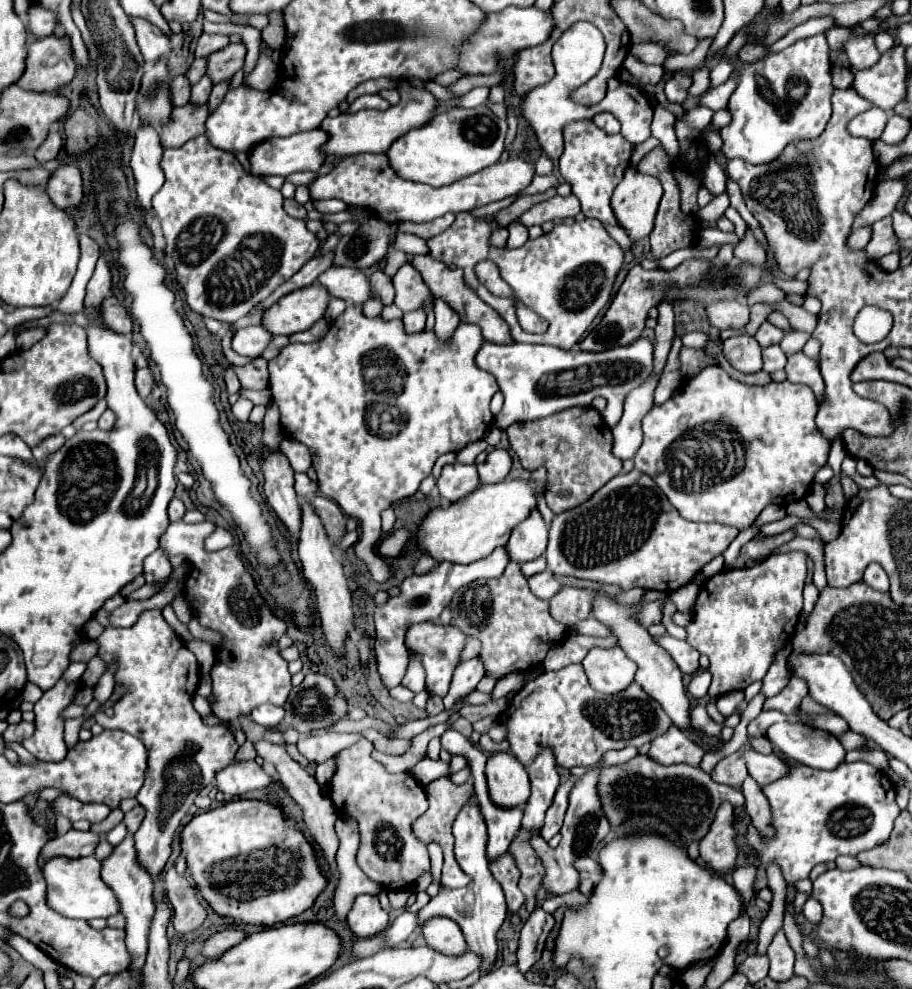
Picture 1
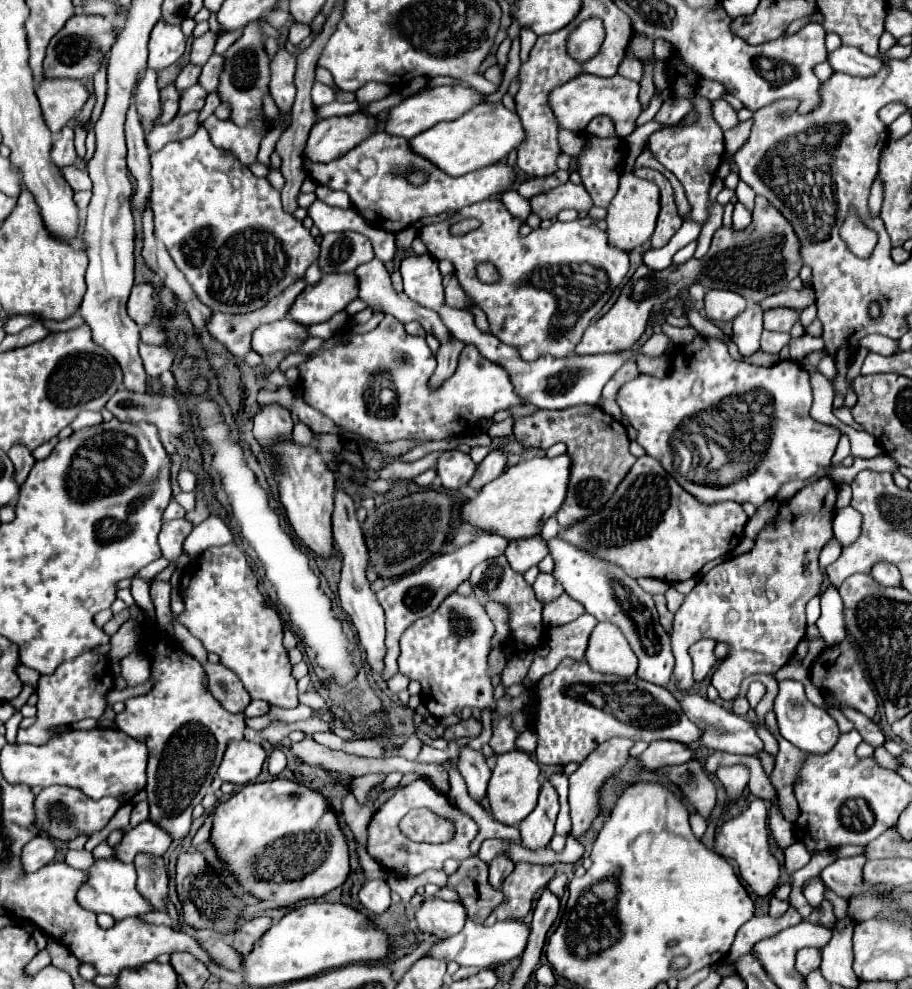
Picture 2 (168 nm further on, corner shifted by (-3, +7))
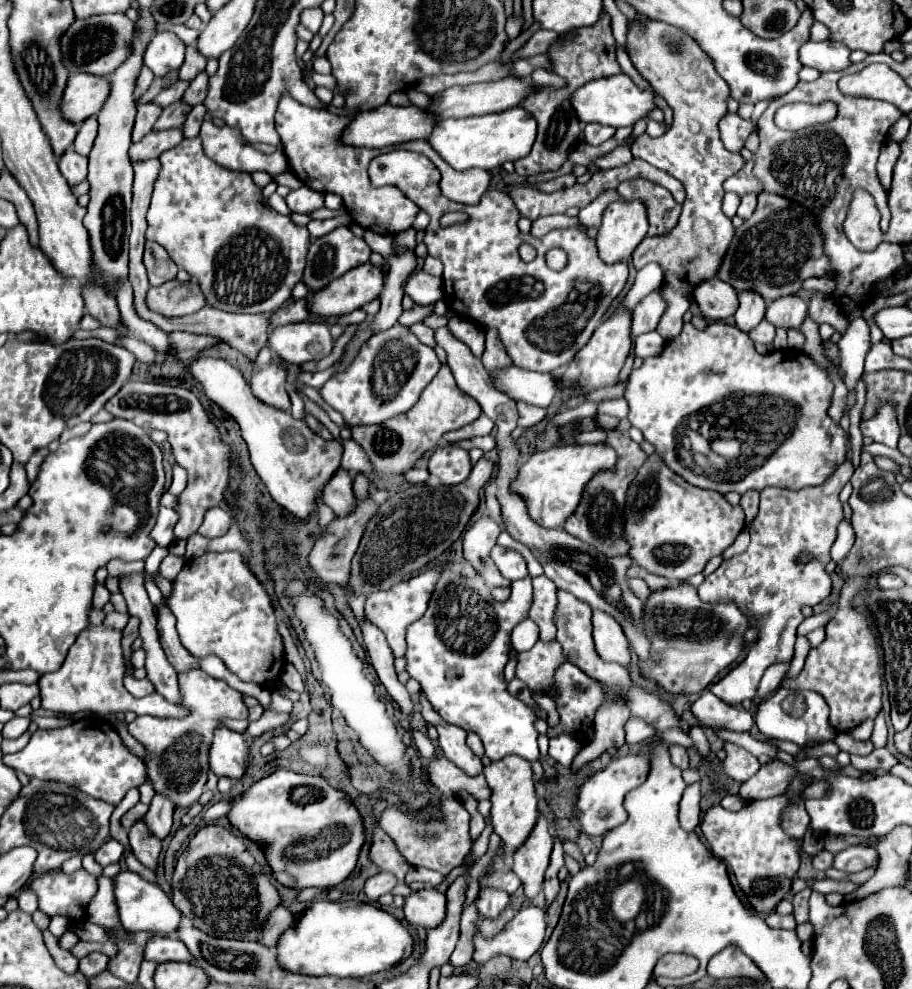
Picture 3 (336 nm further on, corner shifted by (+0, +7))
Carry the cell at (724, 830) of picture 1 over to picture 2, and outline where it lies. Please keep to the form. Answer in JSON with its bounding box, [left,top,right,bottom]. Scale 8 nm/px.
[715,764,749,800]

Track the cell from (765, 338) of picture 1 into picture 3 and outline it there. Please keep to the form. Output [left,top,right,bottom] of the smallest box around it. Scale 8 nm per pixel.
[766,296,808,328]

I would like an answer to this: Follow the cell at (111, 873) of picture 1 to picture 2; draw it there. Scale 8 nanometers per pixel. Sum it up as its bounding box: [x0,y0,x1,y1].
[115,820,171,862]

